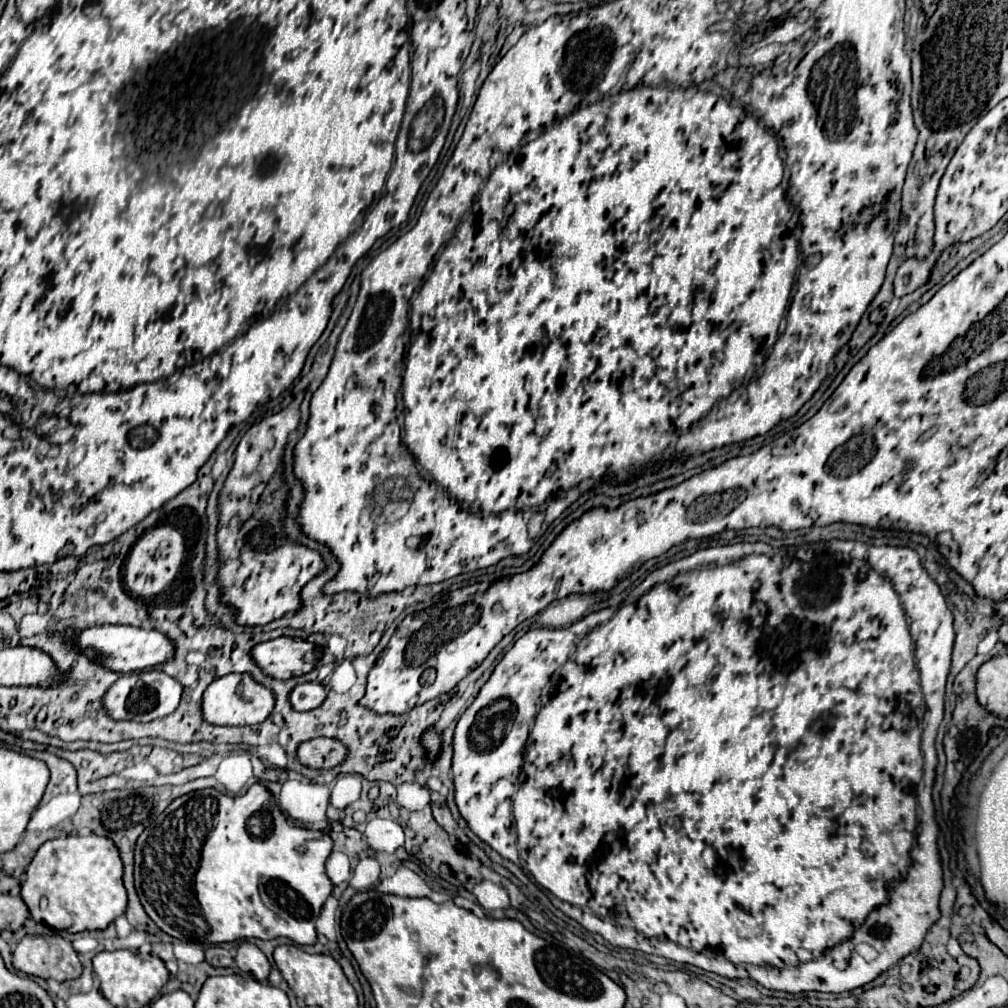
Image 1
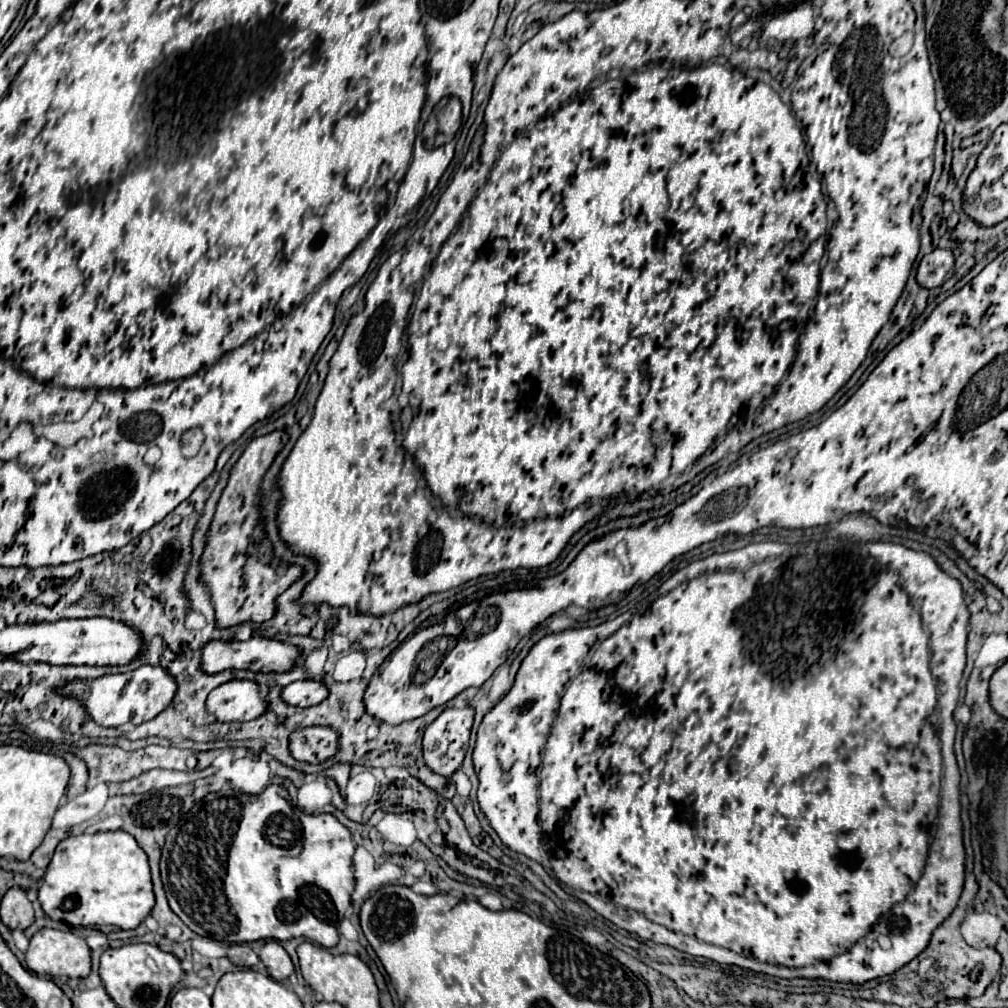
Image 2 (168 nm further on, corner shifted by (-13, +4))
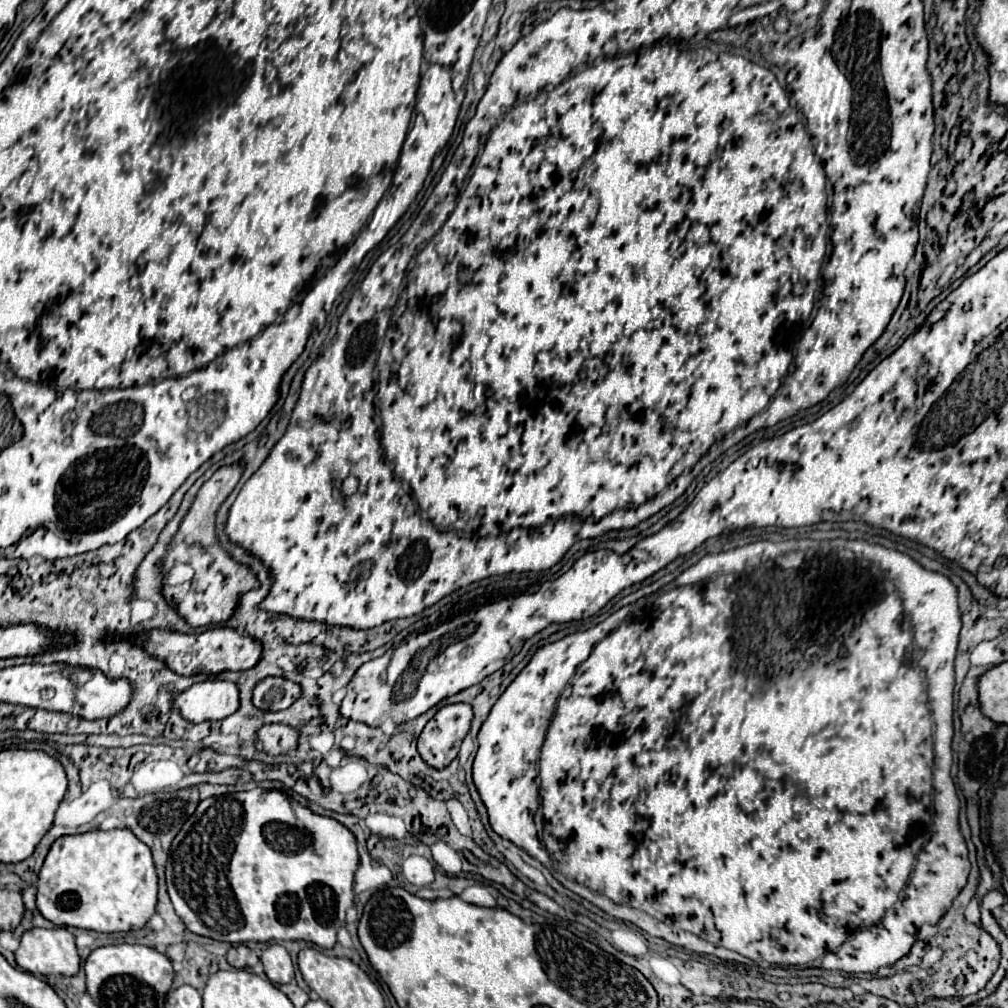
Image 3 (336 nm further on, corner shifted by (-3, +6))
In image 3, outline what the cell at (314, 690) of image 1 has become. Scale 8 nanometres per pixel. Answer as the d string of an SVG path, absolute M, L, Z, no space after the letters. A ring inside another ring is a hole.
M265 678L253 690L253 704L261 710L285 710L301 696L301 686L287 678Z

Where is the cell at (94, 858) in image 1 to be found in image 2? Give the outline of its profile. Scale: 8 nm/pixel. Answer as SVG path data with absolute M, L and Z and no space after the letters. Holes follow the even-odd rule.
M125 830L69 836L59 842L39 888L45 914L69 926L101 932L135 930L153 910L155 894L145 850Z

